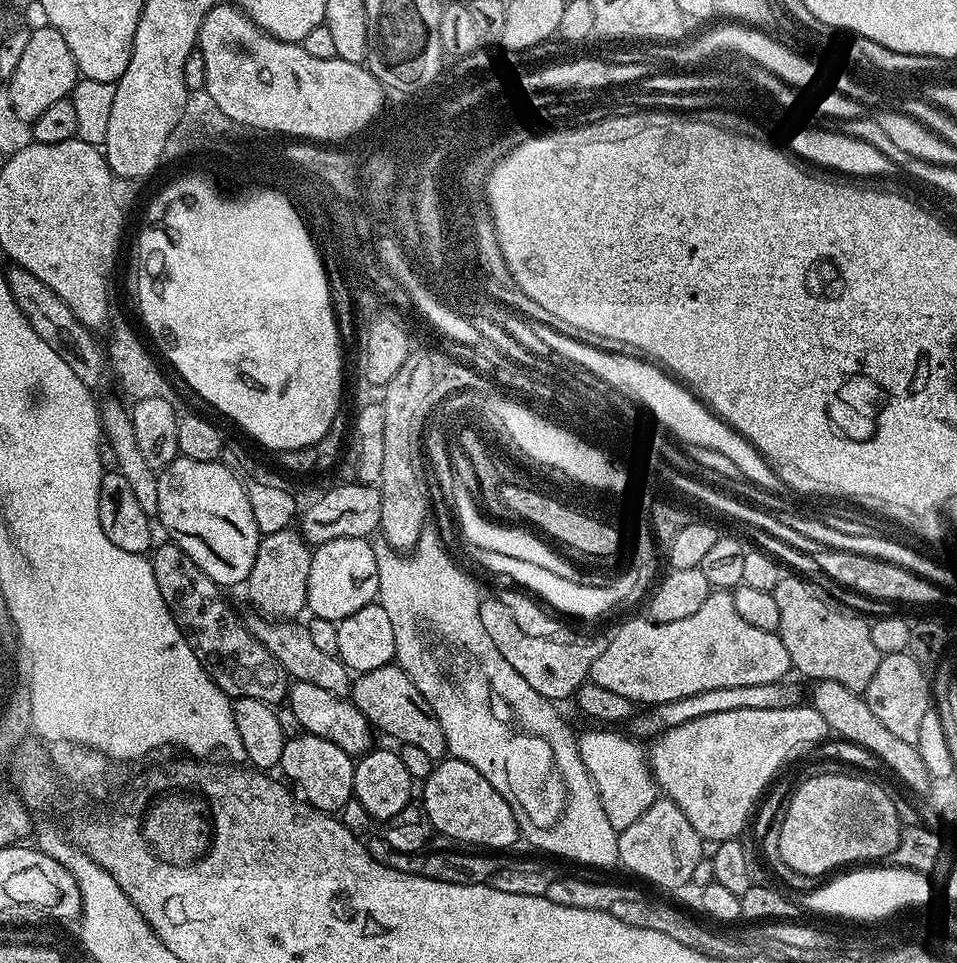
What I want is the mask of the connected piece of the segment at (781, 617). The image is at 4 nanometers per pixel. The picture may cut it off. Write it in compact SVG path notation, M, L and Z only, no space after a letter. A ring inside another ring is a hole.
M781 575L776 587L771 591L776 603L778 614L778 635L782 646L786 646L786 654L790 654L790 662L793 669L804 676L809 676L809 681L829 680L830 682L842 682L850 690L863 693L867 688L870 678L874 676L874 670L878 666L881 652L874 646L870 639L871 623L852 612L843 612L836 604L820 597L820 592L812 584L799 580L796 576Z

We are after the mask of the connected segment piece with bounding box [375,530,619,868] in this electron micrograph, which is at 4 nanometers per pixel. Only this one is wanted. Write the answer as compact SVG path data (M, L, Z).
M426 530L416 543L414 554L412 554L416 556L409 555L407 558L389 544L380 542L375 545L376 561L378 562L378 602L382 606L382 610L386 610L386 615L390 618L390 626L394 629L395 663L399 664L402 671L411 678L414 686L418 686L418 690L422 690L422 694L430 702L430 710L434 710L434 714L438 714L438 722L442 722L442 730L446 734L448 756L474 766L474 770L478 770L478 774L482 774L482 778L486 778L486 782L490 782L496 795L503 798L512 807L512 813L516 815L516 823L520 826L521 837L525 841L528 839L534 847L541 848L544 852L553 852L556 856L565 856L566 859L577 860L580 864L593 864L596 868L608 868L611 864L615 865L619 858L616 840L618 830L614 826L610 826L610 818L606 818L606 810L602 810L602 802L598 798L590 774L580 757L577 733L575 731L572 733L571 726L560 717L560 712L556 709L559 707L542 694L538 694L538 690L534 690L534 686L530 686L530 682L526 682L526 678L522 678L522 674L518 674L518 670L514 670L510 666L510 662L506 662L506 658L502 658L502 654L498 654L494 642L490 642L490 634L486 634L486 626L482 626L481 589L476 585L467 585L464 579L458 578L455 570L450 570L450 565L445 561L446 557L440 552L441 542L441 533L439 536L432 530Z

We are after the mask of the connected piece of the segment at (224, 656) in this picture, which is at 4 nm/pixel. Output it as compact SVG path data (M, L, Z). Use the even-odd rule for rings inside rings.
M164 542L158 548L150 556L158 590L162 590L162 598L174 622L182 630L186 642L190 642L198 662L202 662L210 678L229 698L258 698L258 702L283 705L290 687L288 671L270 650L266 650L266 646L262 646L262 642L258 642L258 638L254 638L254 634L250 634L250 630L246 630L243 619L238 612L236 616L227 598L220 593L223 592L221 585L202 574L190 554L178 545Z

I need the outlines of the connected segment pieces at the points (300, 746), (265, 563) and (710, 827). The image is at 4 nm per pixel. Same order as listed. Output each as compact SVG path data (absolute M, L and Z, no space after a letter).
M303 734L285 739L278 768L279 771L284 771L283 779L294 786L295 791L307 800L317 813L339 814L342 806L346 806L346 802L353 799L352 787L356 769L353 757L348 756L342 746L326 742L326 738Z
M295 527L283 528L269 536L261 535L258 554L254 558L254 566L250 570L246 581L248 596L252 599L251 607L255 611L273 620L292 620L301 611L307 609L306 586L310 582L310 562L312 561L313 549L307 540L300 535Z
M804 702L782 710L726 710L722 714L706 714L706 718L694 718L694 722L660 733L651 745L652 752L650 748L652 779L705 841L734 840L747 826L756 799L775 778L776 771L795 752L811 744L819 745L828 735L822 714Z

